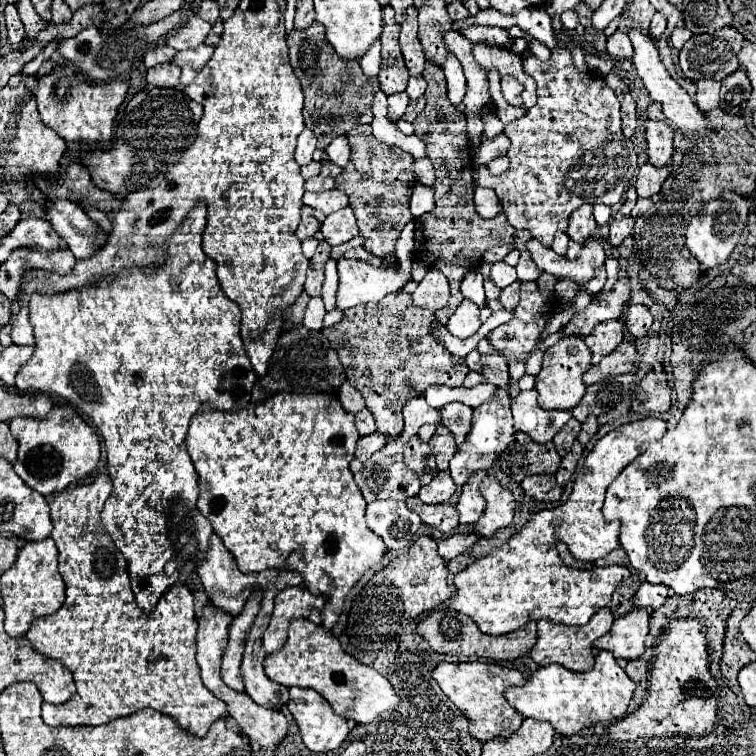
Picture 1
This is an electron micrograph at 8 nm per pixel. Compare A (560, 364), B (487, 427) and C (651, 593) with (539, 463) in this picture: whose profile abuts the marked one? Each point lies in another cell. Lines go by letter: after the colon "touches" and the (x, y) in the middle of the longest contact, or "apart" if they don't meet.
A: apart
B: touches (503, 451)
C: apart

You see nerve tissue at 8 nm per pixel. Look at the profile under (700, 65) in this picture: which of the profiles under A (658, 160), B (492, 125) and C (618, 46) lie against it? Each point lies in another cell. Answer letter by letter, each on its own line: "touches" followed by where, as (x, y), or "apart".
A: apart
B: apart
C: apart

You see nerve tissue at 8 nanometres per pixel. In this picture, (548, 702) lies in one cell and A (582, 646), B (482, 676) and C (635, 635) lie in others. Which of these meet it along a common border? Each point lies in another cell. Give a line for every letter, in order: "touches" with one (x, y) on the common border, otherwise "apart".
A: touches (568, 668)
B: touches (509, 703)
C: touches (609, 652)

